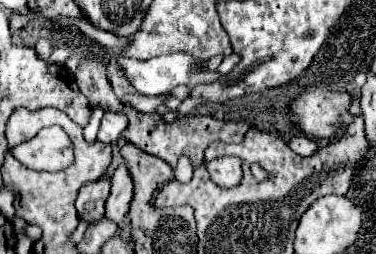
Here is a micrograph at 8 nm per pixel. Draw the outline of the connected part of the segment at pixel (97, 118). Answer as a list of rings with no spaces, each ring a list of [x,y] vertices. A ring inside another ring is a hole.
[[[92,107],[90,121],[88,121],[88,125],[84,127],[84,135],[86,135],[86,139],[90,139],[90,141],[94,141],[94,139],[96,139],[96,133],[98,133],[98,127],[100,127],[100,121],[102,121],[102,115],[104,115],[104,111],[102,111],[102,109]]]

